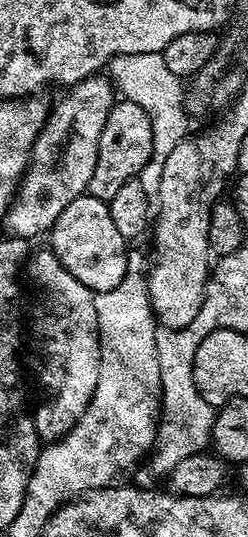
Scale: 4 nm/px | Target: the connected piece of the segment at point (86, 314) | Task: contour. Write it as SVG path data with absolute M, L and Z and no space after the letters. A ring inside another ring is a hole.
M34 249L27 259L29 282L37 289L37 298L41 301L33 314L33 334L41 345L41 358L45 361L41 366L41 390L45 393L45 399L38 404L37 410L35 406L32 415L38 439L51 443L62 438L77 423L95 392L95 380L98 379L101 359L101 341L95 316L94 291L79 284L79 280L75 280L75 276L71 276L71 272L63 268L59 256L55 256L53 249L44 249Z

